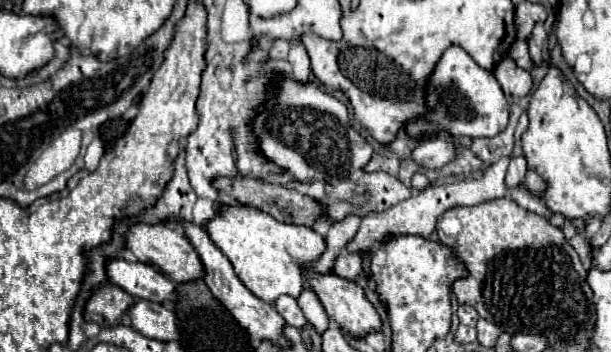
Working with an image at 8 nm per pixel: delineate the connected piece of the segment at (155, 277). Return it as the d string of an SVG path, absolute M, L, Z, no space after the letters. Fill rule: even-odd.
M112 258L106 264L106 274L112 280L112 284L120 286L134 298L150 300L150 302L158 302L158 304L176 300L174 282L148 264Z

